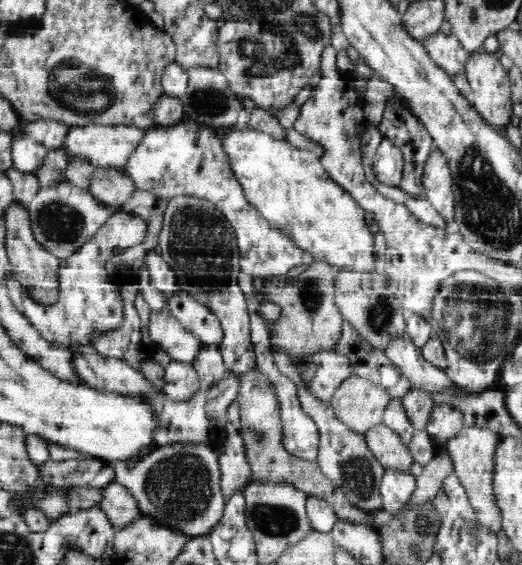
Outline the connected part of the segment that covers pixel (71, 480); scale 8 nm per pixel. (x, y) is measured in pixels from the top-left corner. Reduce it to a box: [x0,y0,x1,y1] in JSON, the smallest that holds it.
[40,459,115,488]

